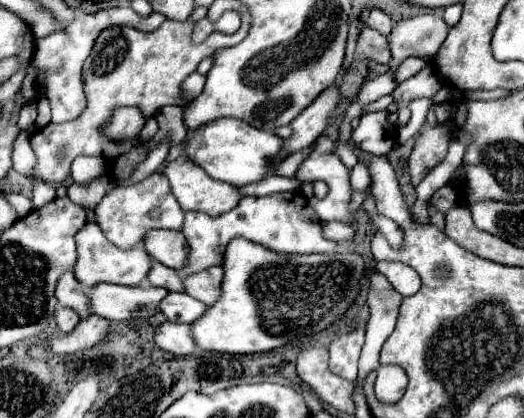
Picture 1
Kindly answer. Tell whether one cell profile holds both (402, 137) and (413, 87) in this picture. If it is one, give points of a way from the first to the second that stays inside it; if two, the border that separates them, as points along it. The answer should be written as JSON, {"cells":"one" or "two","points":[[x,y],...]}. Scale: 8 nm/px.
{"cells":"two","points":[[397,127],[405,127],[409,122],[410,109],[408,108],[408,104],[411,101],[419,98],[432,99]]}

